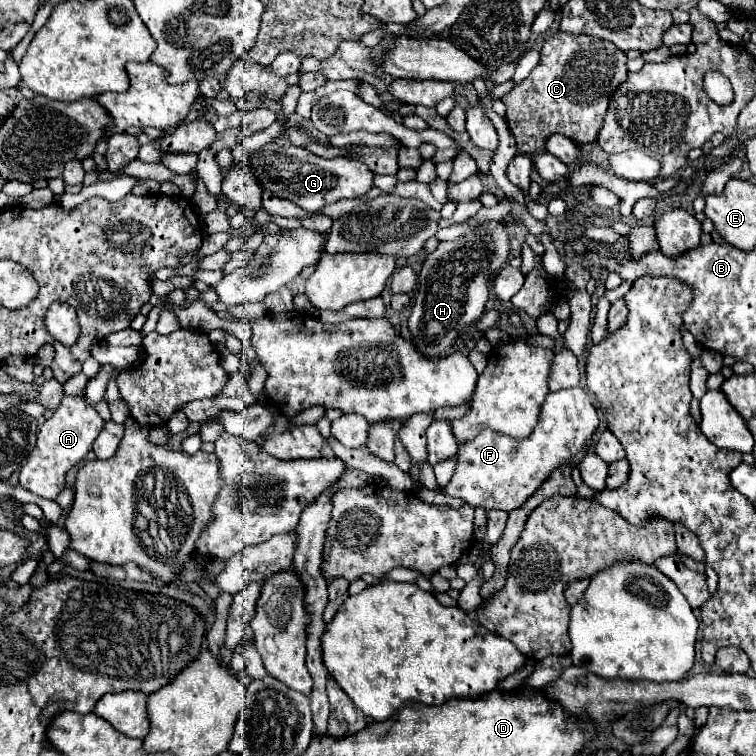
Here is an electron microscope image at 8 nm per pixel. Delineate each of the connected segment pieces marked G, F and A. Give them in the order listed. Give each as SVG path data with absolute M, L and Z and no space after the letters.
M268 143L260 151L250 153L250 163L254 177L258 179L262 189L272 191L276 197L282 197L298 207L302 207L306 213L316 215L326 205L336 203L340 199L352 199L364 195L372 187L372 171L356 161L356 159L322 159L314 153L310 153L306 147L294 147L294 145L278 145Z
M582 387L550 393L542 403L538 425L530 437L510 439L502 433L494 433L492 429L484 429L474 441L460 445L458 469L446 485L446 493L464 499L472 507L480 505L484 509L502 509L510 513L522 505L538 489L538 485L542 485L554 465L570 461L570 457L584 447L584 443L594 435L598 423L598 411Z
M62 397L54 415L46 419L38 431L36 447L28 457L28 463L20 471L20 485L34 495L56 499L56 495L64 489L66 471L86 457L102 427L102 417L82 397Z

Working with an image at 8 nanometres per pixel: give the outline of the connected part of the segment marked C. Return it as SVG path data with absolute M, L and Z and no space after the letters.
M556 33L544 41L540 57L540 63L532 69L532 73L502 97L502 103L506 105L506 121L516 137L516 149L524 155L540 153L542 141L546 141L550 133L562 133L578 143L594 143L598 139L598 129L608 109L612 91L626 81L626 55L616 45L610 45L610 41L594 39L592 45L592 37Z

